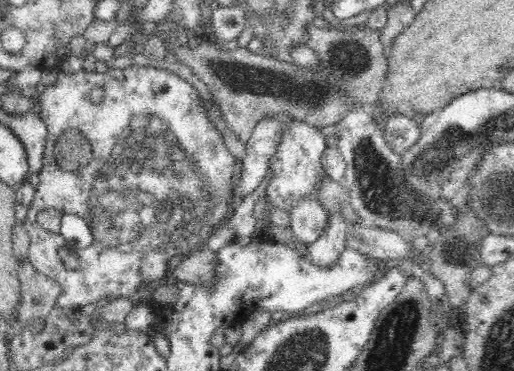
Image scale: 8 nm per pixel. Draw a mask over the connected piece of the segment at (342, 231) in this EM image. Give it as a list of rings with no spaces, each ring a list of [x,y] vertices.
[[[329,212],[328,215],[330,215],[329,223],[325,225],[323,233],[315,243],[307,247],[313,263],[321,267],[335,265],[335,261],[339,260],[342,251],[347,249],[348,223],[337,212]]]

